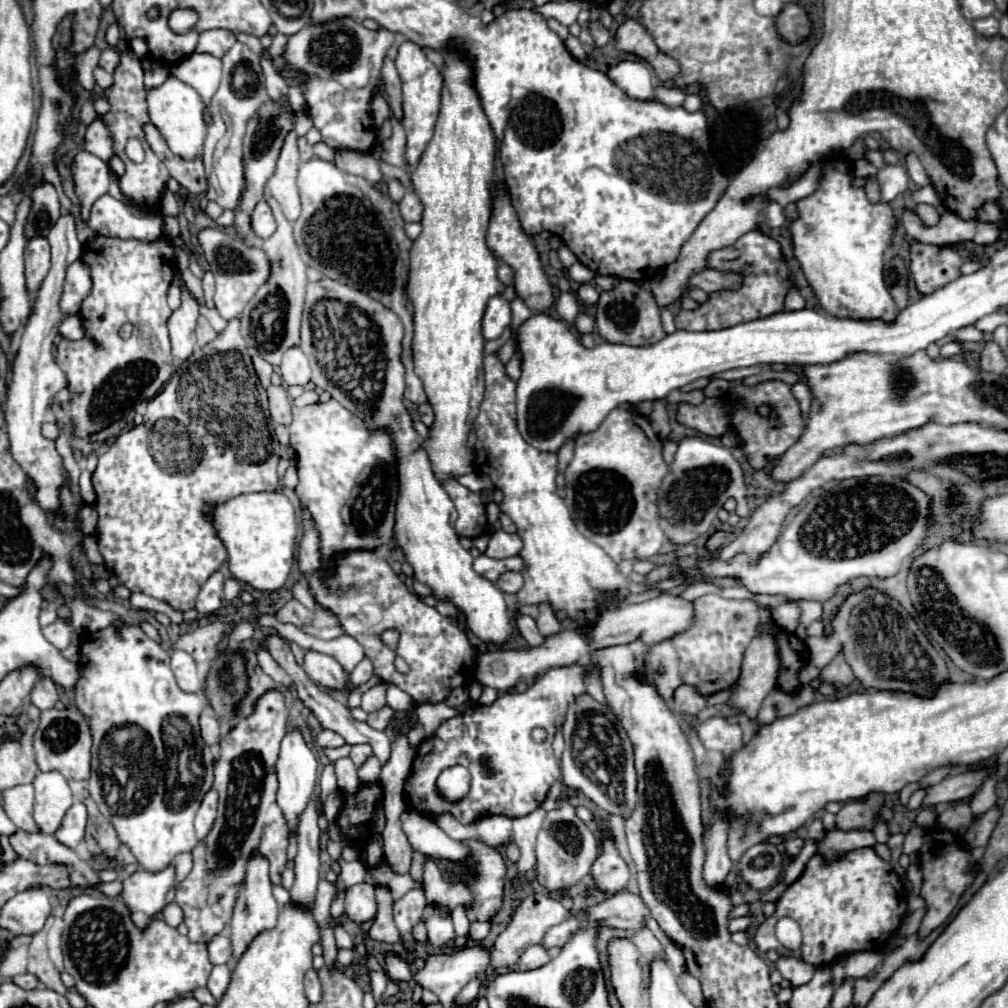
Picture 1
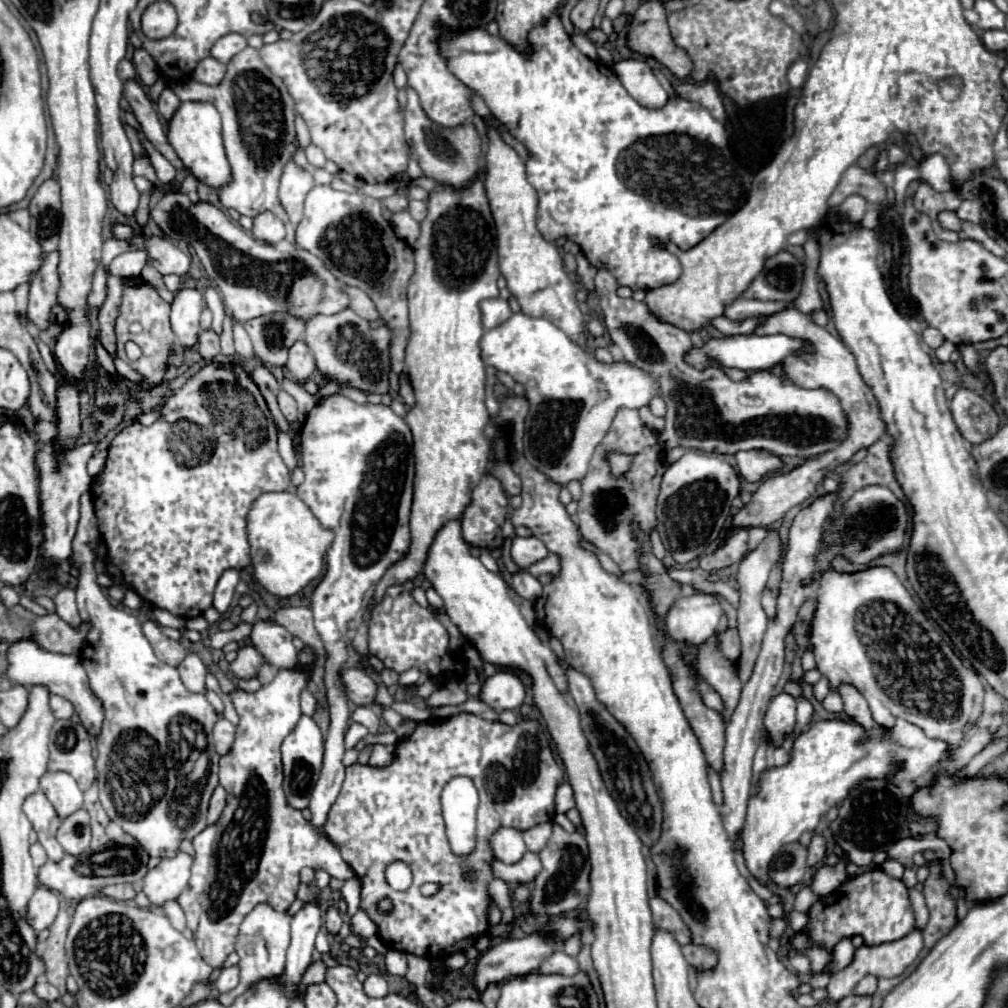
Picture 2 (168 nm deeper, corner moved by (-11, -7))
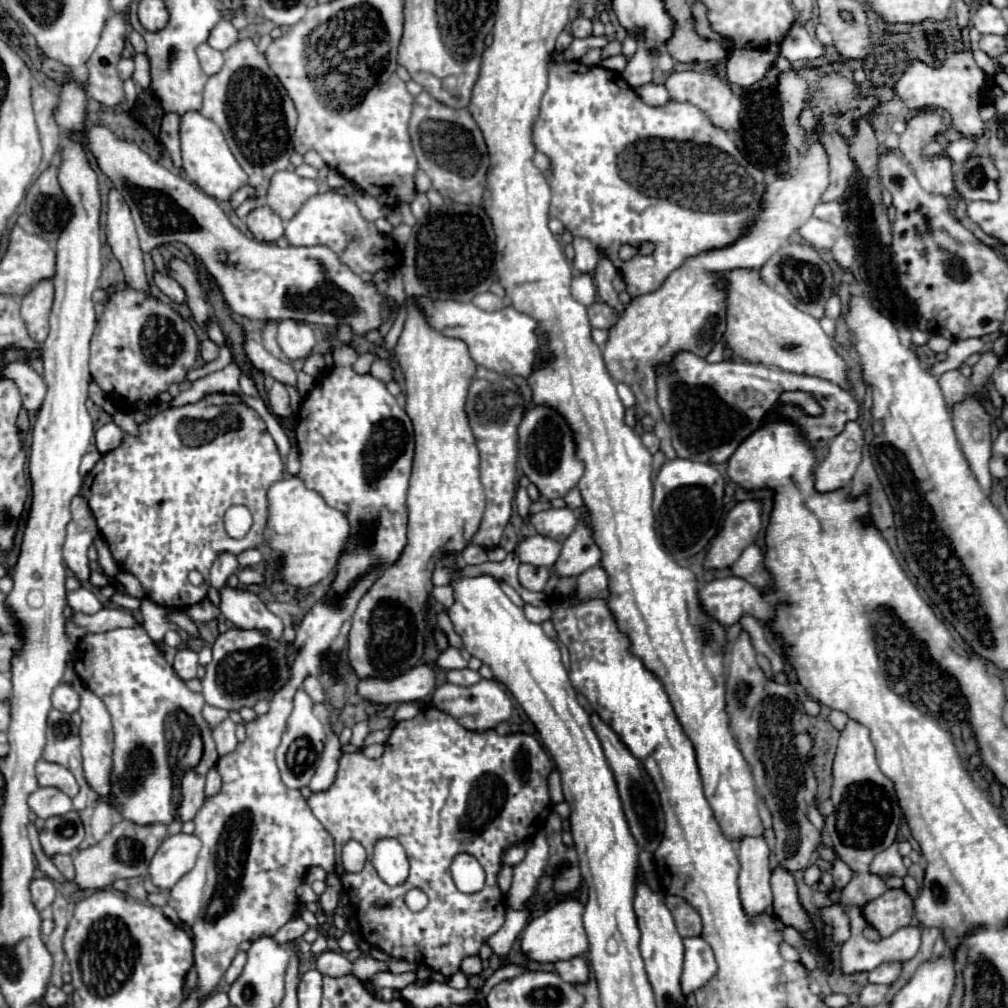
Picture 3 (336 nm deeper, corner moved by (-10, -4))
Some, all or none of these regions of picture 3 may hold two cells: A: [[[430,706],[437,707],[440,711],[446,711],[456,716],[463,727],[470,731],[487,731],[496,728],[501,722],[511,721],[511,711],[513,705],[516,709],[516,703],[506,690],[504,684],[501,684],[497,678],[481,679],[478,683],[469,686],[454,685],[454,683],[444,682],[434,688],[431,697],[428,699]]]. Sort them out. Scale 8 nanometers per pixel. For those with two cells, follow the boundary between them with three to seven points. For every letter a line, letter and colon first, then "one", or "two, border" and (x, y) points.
A: one

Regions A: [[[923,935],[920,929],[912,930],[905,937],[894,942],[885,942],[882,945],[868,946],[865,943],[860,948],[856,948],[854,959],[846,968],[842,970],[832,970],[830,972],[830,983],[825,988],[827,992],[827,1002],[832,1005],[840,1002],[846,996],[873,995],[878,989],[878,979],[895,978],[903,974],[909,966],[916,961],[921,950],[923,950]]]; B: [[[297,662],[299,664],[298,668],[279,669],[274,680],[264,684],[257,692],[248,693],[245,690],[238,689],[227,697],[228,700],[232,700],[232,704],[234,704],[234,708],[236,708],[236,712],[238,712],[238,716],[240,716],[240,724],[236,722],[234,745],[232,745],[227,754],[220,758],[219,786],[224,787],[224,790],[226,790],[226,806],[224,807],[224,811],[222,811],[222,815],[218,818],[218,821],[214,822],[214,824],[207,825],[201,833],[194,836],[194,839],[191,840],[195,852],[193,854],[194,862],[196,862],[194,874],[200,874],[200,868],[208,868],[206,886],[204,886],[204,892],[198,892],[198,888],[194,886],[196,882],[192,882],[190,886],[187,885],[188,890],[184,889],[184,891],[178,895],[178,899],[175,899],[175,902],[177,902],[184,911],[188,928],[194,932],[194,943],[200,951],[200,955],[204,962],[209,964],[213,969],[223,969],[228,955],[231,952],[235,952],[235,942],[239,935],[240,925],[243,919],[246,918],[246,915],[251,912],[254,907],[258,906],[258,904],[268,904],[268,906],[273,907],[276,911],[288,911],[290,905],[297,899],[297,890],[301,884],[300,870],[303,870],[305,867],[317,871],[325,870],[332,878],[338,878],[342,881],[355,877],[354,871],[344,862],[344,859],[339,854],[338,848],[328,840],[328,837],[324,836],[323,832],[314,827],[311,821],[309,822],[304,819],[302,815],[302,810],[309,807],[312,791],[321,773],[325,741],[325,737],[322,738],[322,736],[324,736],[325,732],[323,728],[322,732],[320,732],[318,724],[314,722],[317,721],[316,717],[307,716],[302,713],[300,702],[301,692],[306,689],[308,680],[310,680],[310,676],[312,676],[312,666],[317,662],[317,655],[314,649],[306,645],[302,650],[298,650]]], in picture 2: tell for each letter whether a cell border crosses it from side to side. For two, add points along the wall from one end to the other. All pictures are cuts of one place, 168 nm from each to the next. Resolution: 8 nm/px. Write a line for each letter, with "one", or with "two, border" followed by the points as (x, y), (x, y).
A: two, border (879, 978), (876, 975), (867, 974), (853, 988), (853, 993)
B: two, border (302, 713), (279, 748), (282, 789), (287, 802), (301, 811)

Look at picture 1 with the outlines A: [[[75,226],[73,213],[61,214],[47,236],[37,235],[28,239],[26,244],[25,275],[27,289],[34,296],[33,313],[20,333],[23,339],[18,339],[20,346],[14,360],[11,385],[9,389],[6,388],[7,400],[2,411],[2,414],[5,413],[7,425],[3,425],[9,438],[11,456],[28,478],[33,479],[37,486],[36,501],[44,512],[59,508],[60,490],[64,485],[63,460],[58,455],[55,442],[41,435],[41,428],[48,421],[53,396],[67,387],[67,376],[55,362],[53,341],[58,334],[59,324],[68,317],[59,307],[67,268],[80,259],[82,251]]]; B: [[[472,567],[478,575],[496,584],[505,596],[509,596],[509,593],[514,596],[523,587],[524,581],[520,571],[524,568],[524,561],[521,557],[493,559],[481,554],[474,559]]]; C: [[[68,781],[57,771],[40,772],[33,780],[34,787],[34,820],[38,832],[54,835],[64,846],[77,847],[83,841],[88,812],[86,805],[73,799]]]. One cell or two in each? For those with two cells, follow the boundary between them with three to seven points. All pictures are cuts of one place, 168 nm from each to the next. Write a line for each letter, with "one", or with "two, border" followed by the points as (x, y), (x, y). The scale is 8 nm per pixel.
A: two, border (47, 236), (46, 239), (50, 246), (50, 267), (34, 295)
B: two, border (519, 572), (507, 570), (498, 578), (496, 583)
C: two, border (75, 801), (63, 816), (60, 826), (54, 833), (55, 835)

